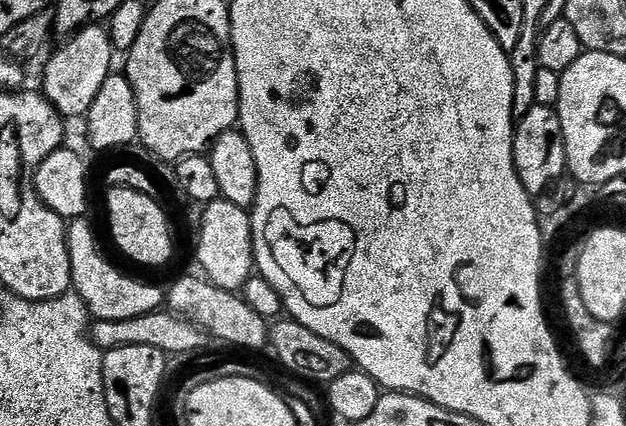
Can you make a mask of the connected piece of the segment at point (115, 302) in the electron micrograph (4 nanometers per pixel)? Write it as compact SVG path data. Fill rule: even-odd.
M76 219L67 226L68 250L72 283L76 294L86 303L89 314L98 321L117 321L134 319L138 315L157 312L165 304L166 293L156 285L147 285L144 281L135 281L124 273L119 273L96 246L96 237L92 234L92 225L88 219Z

